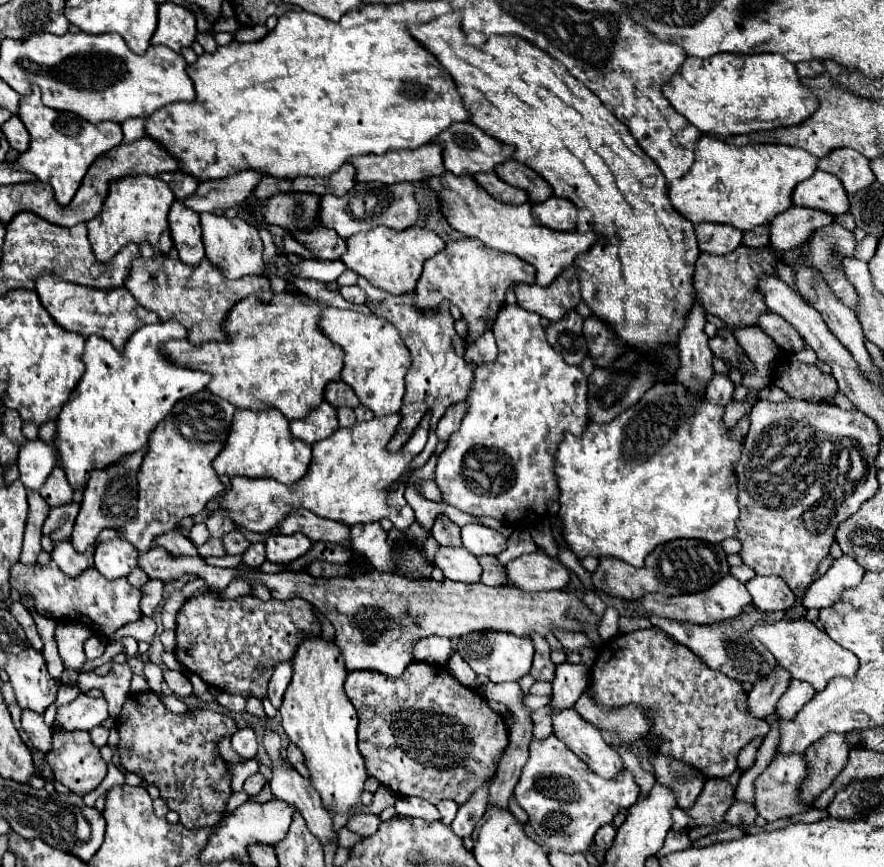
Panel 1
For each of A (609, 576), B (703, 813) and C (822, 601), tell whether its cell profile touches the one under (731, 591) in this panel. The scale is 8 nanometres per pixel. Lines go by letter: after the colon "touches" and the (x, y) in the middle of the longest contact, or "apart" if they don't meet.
A: touches (682, 593)
B: apart
C: apart

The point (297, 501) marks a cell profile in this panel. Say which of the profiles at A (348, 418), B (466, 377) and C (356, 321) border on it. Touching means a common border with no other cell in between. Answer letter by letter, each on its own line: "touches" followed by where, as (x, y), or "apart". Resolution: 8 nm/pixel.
A: touches (347, 426)
B: touches (410, 437)
C: touches (387, 414)

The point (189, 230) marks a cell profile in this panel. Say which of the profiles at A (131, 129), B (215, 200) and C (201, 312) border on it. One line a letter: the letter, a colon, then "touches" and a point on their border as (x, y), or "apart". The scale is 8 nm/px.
A: apart
B: touches (191, 208)
C: touches (185, 262)

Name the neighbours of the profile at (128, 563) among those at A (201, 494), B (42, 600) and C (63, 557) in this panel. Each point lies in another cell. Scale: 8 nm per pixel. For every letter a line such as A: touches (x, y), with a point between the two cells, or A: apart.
A: touches (132, 544)
B: touches (106, 577)
C: touches (93, 555)

